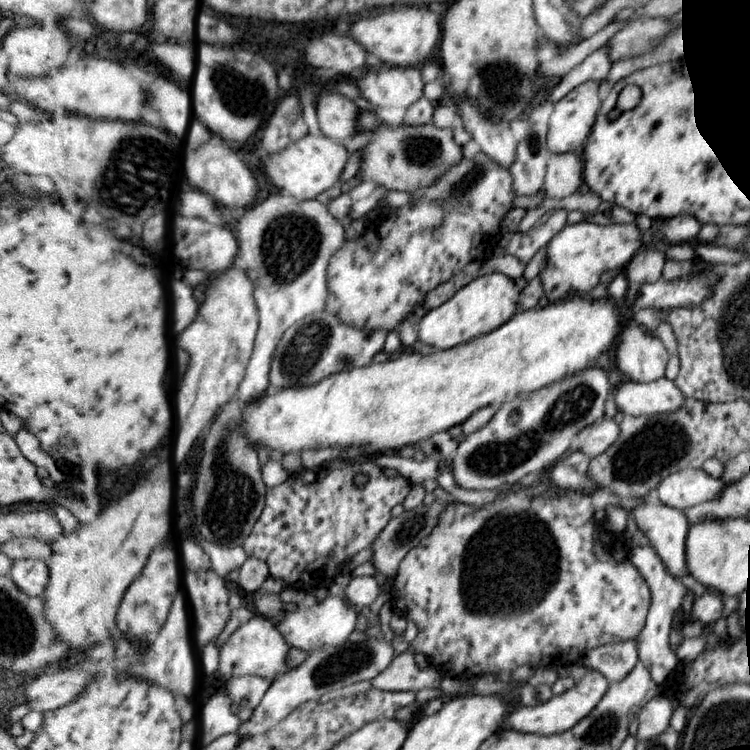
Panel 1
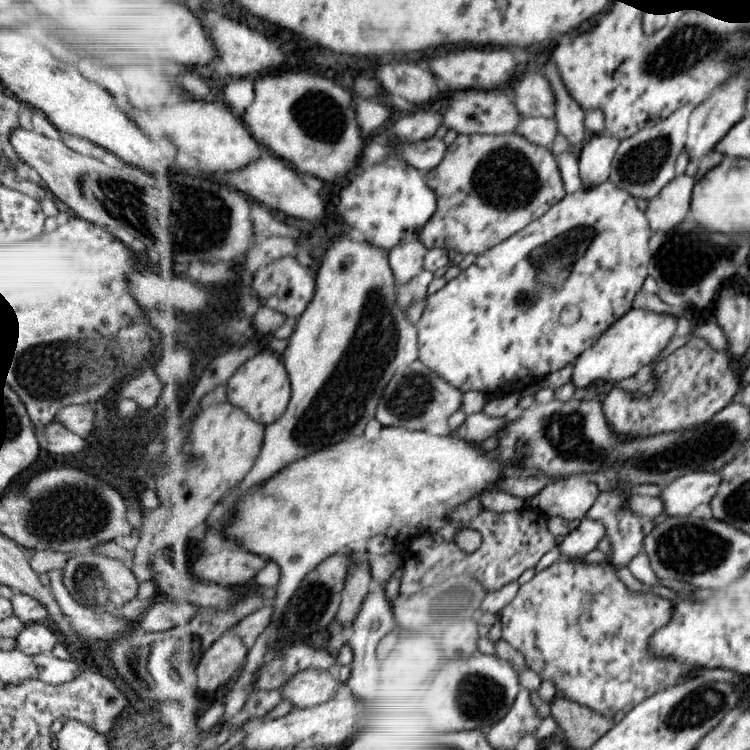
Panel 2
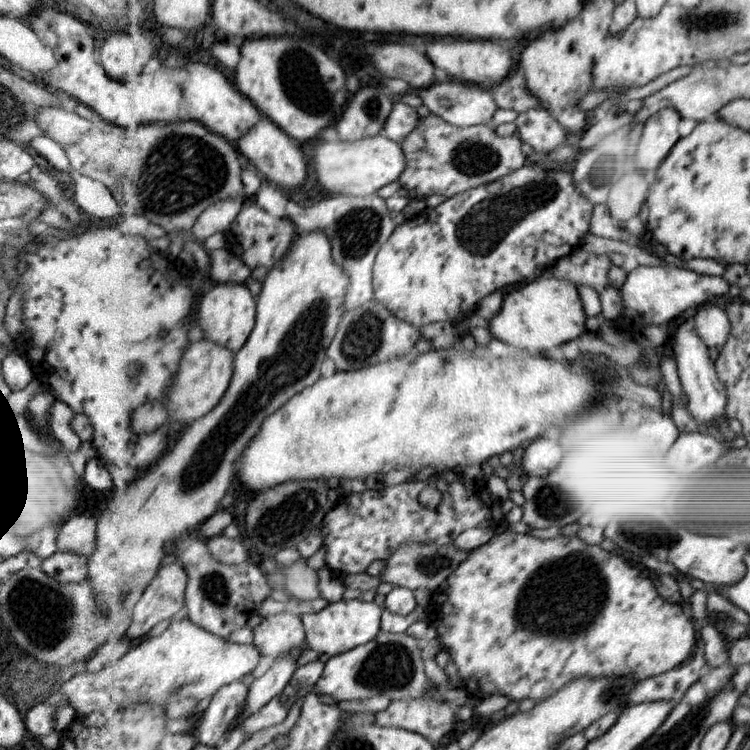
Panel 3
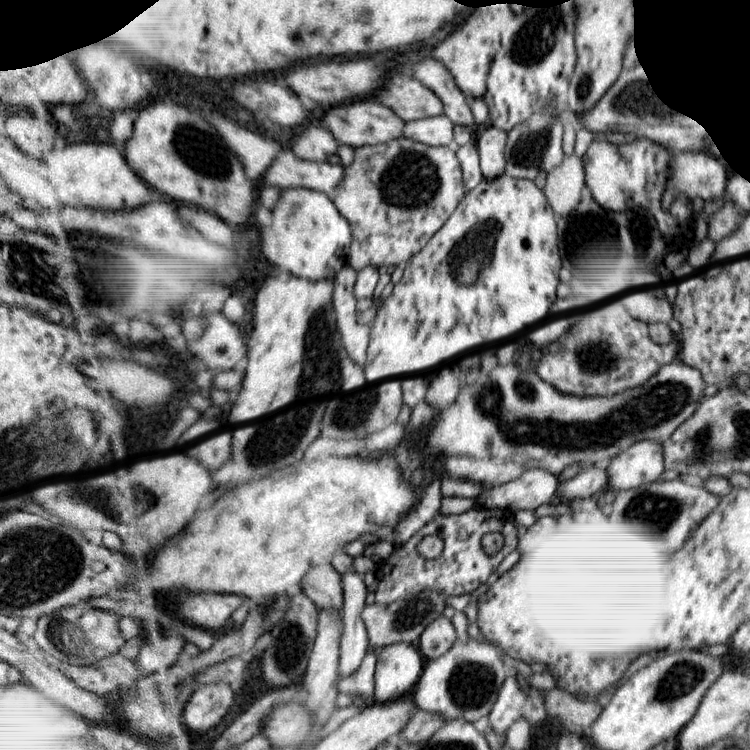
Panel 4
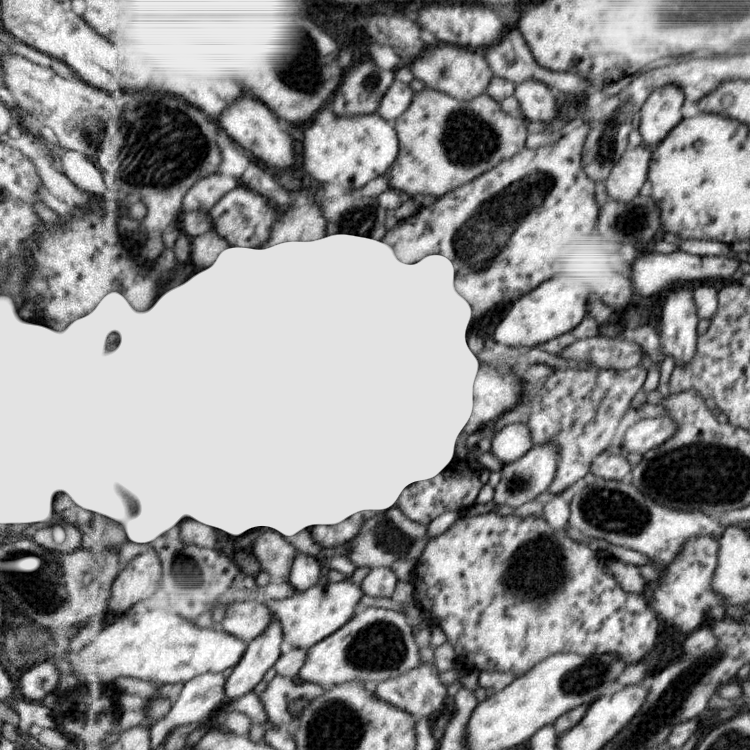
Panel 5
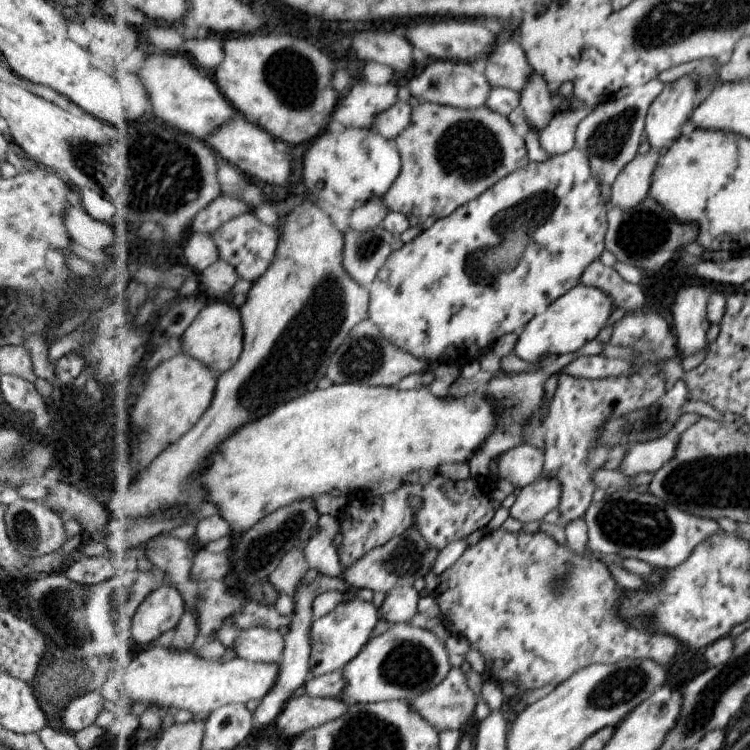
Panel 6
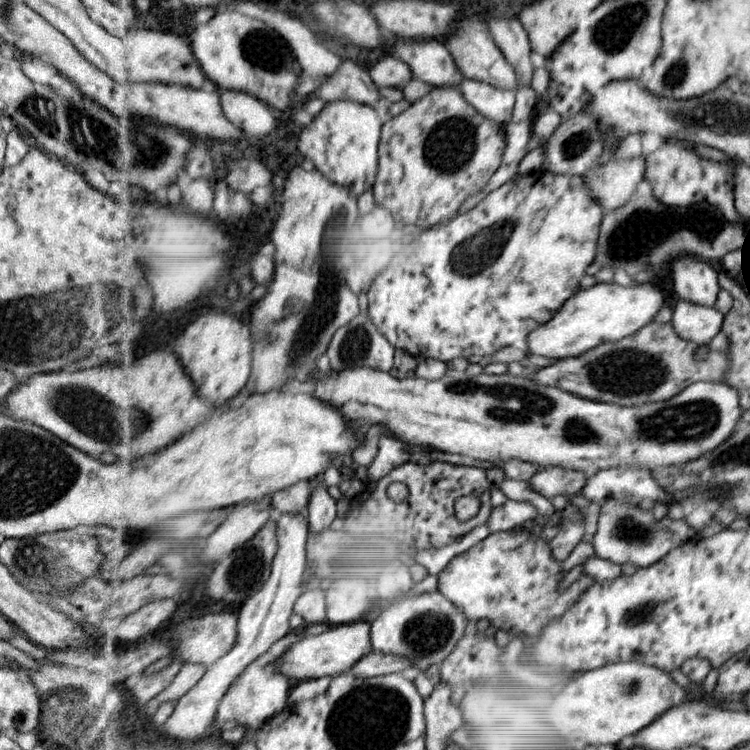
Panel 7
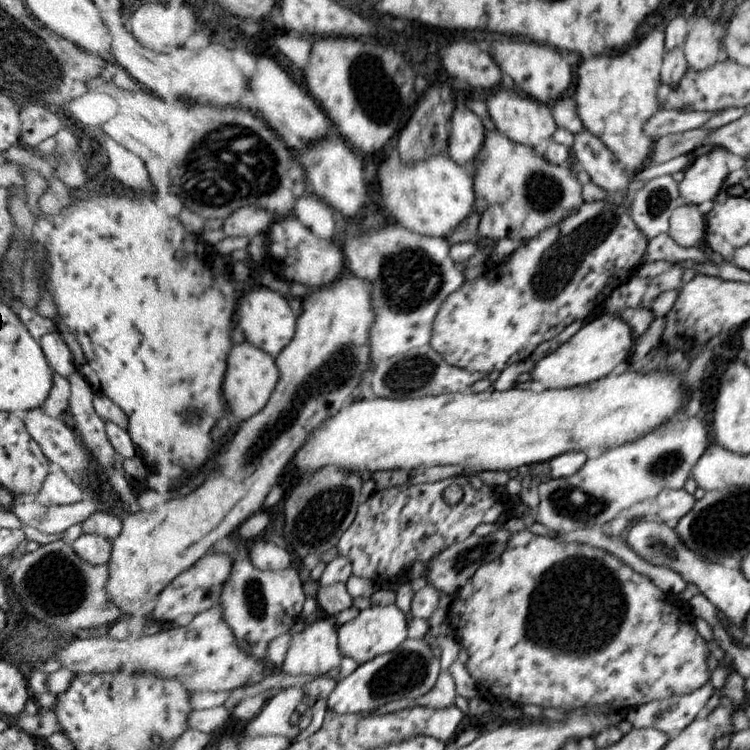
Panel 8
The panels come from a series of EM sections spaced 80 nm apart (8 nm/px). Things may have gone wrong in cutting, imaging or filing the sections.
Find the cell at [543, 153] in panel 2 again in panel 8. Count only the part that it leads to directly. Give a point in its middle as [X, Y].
[520, 192]

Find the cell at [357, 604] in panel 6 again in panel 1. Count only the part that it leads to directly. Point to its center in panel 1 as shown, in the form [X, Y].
[314, 628]

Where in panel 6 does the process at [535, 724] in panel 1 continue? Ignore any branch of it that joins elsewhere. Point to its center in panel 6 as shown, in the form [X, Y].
[639, 739]

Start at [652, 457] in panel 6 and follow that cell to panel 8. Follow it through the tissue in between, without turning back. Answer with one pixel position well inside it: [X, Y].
[719, 469]

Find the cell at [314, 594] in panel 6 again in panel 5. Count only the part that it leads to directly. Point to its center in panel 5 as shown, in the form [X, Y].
[263, 654]

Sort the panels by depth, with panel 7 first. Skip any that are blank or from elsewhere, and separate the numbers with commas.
7, 4, 2, 6, 5, 3, 8, 1

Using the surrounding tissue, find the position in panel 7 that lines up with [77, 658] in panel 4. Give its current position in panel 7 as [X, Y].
[34, 575]

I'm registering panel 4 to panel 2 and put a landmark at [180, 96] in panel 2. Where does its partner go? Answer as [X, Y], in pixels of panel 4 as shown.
[68, 142]

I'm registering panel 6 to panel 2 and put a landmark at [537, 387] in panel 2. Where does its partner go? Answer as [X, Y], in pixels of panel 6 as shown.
[486, 355]

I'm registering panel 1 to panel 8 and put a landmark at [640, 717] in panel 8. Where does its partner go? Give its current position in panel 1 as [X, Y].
[586, 662]

